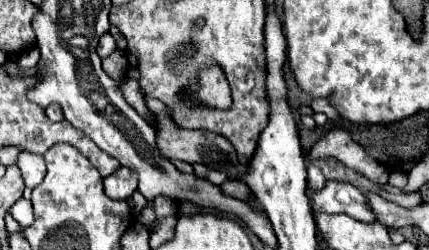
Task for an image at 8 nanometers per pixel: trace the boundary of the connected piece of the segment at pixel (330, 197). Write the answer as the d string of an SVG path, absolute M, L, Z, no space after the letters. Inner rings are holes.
M327 180L325 188L313 194L311 206L315 212L327 212L327 214L345 212L363 222L375 222L373 210L369 208L369 200L361 190L357 190L349 182Z

